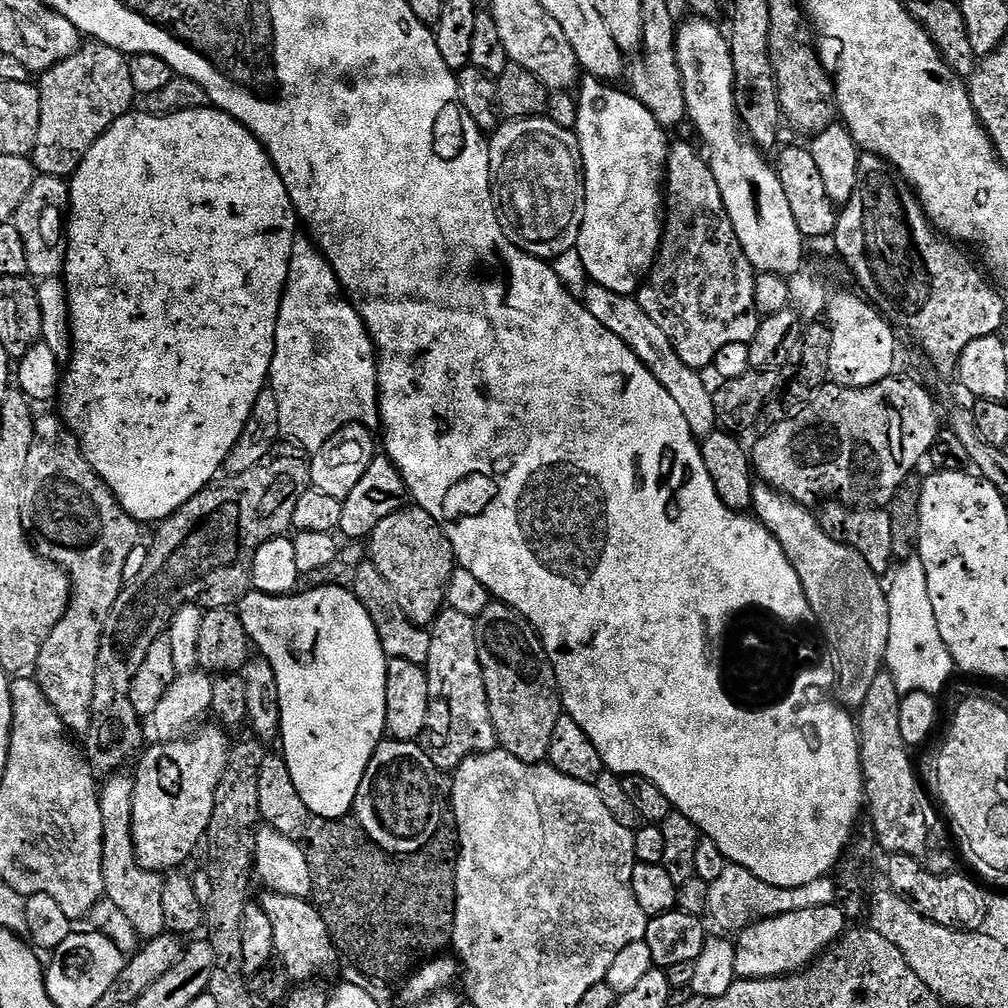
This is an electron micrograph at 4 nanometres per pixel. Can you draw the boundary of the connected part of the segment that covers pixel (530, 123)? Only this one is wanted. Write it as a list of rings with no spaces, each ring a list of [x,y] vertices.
[[[533,118],[531,120],[508,120],[501,123],[496,131],[491,133],[488,140],[488,153],[490,154],[490,174],[492,175],[492,198],[496,201],[496,217],[510,242],[518,250],[530,254],[539,260],[553,262],[565,252],[575,249],[578,234],[582,230],[582,218],[586,214],[586,186],[584,185],[584,167],[580,143],[573,130],[562,130],[562,126],[554,126],[554,122],[547,118]]]

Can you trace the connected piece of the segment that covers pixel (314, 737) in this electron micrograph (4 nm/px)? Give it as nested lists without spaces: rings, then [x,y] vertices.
[[[322,586],[308,588],[286,596],[267,596],[265,592],[249,590],[240,599],[238,605],[240,621],[246,630],[249,641],[254,645],[261,657],[270,662],[274,670],[274,678],[278,678],[278,702],[280,703],[279,743],[284,743],[282,755],[290,770],[290,778],[294,778],[294,790],[302,794],[302,802],[306,802],[309,813],[321,820],[344,820],[353,811],[358,794],[358,786],[362,786],[362,774],[366,774],[366,766],[370,766],[370,758],[376,747],[385,739],[384,723],[386,722],[386,670],[388,655],[382,650],[382,642],[378,642],[378,630],[374,630],[374,622],[370,622],[370,614],[366,614],[366,606],[358,602],[351,587]]]

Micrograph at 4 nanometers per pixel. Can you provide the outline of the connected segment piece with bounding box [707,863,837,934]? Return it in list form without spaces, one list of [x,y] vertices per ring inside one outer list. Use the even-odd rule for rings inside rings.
[[[729,863],[728,868],[722,870],[721,876],[708,885],[708,889],[710,898],[707,915],[712,916],[713,922],[724,934],[739,934],[752,924],[778,914],[790,914],[794,910],[810,910],[837,903],[835,882],[832,878],[815,880],[797,888],[779,888],[770,886],[770,882],[762,882],[762,878],[750,874],[750,870],[734,863]]]

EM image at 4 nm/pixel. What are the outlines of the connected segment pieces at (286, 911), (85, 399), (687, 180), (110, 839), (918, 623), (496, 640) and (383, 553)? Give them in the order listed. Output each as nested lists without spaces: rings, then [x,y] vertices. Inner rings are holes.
[[[265,891],[263,895],[258,903],[262,910],[266,910],[266,918],[270,918],[270,926],[274,930],[275,959],[279,967],[288,971],[289,981],[308,982],[330,971],[338,961],[338,953],[332,945],[330,930],[315,904],[277,892]]]
[[[205,106],[198,110],[186,110],[169,116],[148,116],[142,111],[133,110],[127,116],[118,118],[118,122],[114,122],[114,126],[110,126],[110,130],[106,130],[106,134],[102,134],[102,138],[98,138],[98,142],[94,142],[94,146],[90,146],[86,158],[82,158],[78,170],[71,176],[70,211],[66,216],[66,251],[62,279],[65,288],[68,290],[68,309],[72,319],[72,359],[67,367],[63,369],[62,379],[58,385],[58,405],[60,404],[58,415],[67,424],[71,432],[75,434],[86,462],[90,462],[90,466],[103,478],[108,489],[115,494],[120,505],[126,510],[126,514],[133,516],[141,525],[147,526],[147,524],[152,523],[152,525],[155,525],[157,522],[167,520],[182,505],[190,502],[190,498],[194,498],[194,494],[201,492],[207,484],[211,484],[213,480],[221,475],[224,463],[234,446],[234,442],[238,442],[238,438],[246,426],[246,418],[250,418],[250,410],[254,410],[254,402],[258,402],[258,394],[262,394],[266,390],[272,371],[280,303],[284,297],[284,287],[288,281],[288,267],[292,257],[292,247],[298,235],[296,224],[298,225],[298,217],[294,206],[290,202],[290,194],[286,190],[286,186],[282,182],[274,162],[268,156],[267,150],[260,145],[256,135],[246,126],[242,126],[237,122],[229,112],[222,112],[219,108],[211,106]]]
[[[692,144],[671,145],[666,173],[666,215],[662,220],[660,250],[651,272],[634,298],[642,310],[650,314],[658,330],[670,338],[674,350],[678,350],[678,358],[682,358],[686,366],[705,370],[715,365],[716,355],[722,346],[751,345],[754,334],[758,334],[762,315],[755,308],[754,300],[758,273],[746,258],[738,242],[738,234],[734,234],[734,226],[728,217],[722,190],[718,190],[711,163],[701,153],[700,156]]]
[[[113,774],[103,781],[99,789],[102,810],[102,878],[104,895],[122,914],[130,926],[147,942],[155,936],[165,935],[166,917],[162,908],[165,877],[159,872],[146,870],[138,862],[132,841],[132,807],[134,806],[134,779],[131,775]]]
[[[918,558],[902,560],[895,565],[891,576],[892,581],[887,581],[886,584],[886,591],[888,594],[888,609],[890,610],[890,638],[888,639],[886,654],[884,655],[886,670],[894,678],[894,682],[898,686],[898,690],[901,694],[906,692],[931,692],[933,694],[940,694],[940,691],[947,686],[948,679],[951,678],[952,672],[954,673],[954,665],[952,663],[952,655],[950,654],[950,650],[946,650],[946,642],[942,642],[942,634],[938,634],[938,618],[934,618],[934,606],[930,602],[930,586],[926,586],[926,566],[922,566],[922,562]]]
[[[490,602],[482,614],[475,617],[478,638],[478,662],[486,682],[486,698],[490,718],[494,722],[497,745],[527,764],[543,764],[548,759],[550,738],[562,715],[556,675],[548,655],[536,634],[512,608]]]
[[[405,506],[394,514],[390,514],[390,518],[378,522],[378,526],[374,526],[370,543],[372,543],[370,562],[374,566],[378,566],[378,574],[382,574],[382,578],[386,578],[390,590],[394,590],[394,598],[398,598],[398,606],[402,606],[406,618],[410,618],[410,622],[421,626],[431,626],[438,618],[438,614],[443,612],[446,607],[448,583],[452,577],[452,571],[458,566],[450,542],[444,531],[438,526],[438,522],[434,522],[434,518],[430,518],[430,514],[426,514],[426,510],[415,506]]]

